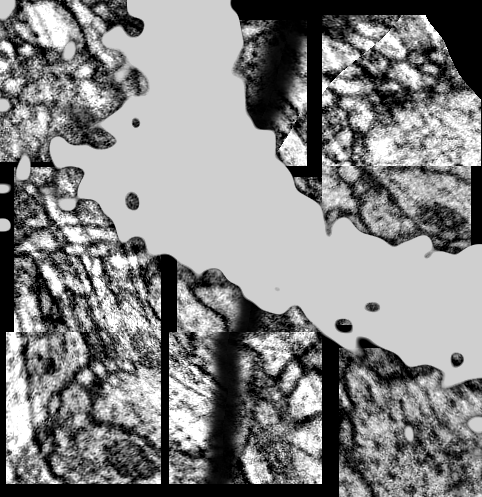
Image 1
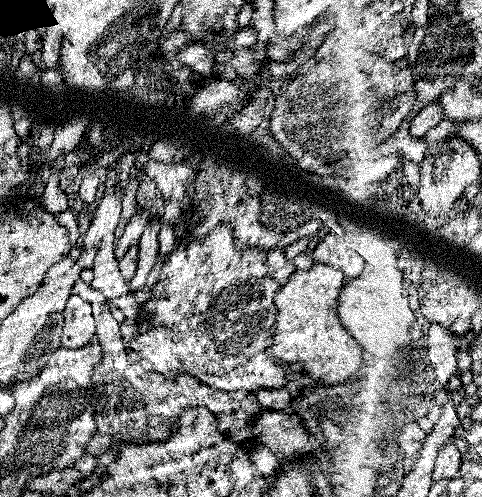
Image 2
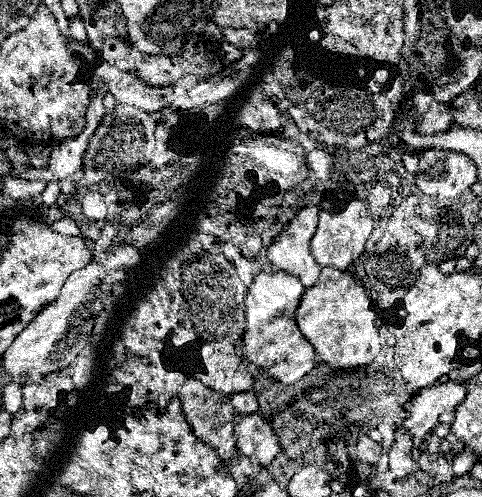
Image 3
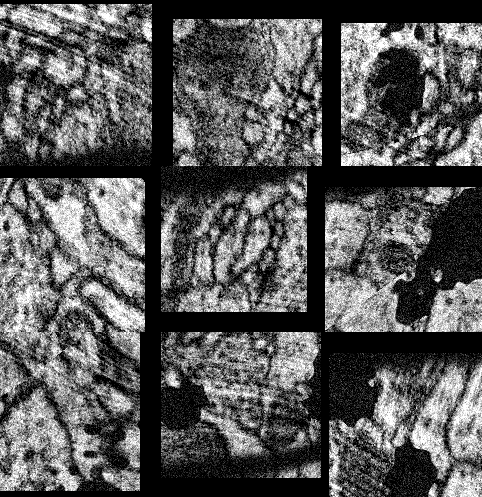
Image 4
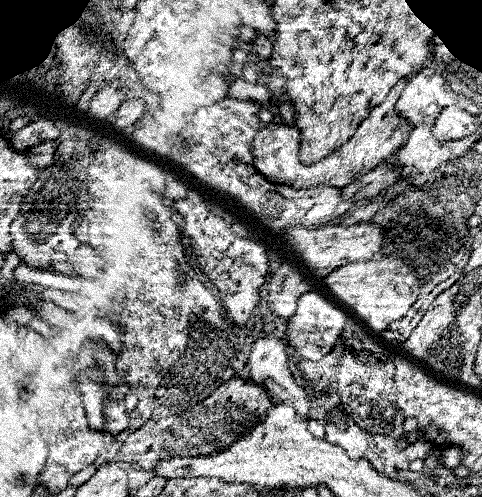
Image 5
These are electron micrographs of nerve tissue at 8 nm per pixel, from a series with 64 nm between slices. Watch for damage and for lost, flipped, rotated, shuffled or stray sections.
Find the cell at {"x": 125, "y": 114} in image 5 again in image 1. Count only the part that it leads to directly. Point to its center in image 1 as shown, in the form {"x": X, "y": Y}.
{"x": 374, "y": 206}

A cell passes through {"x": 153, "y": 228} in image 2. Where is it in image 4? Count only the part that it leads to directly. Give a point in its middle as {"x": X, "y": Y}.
{"x": 258, "y": 241}

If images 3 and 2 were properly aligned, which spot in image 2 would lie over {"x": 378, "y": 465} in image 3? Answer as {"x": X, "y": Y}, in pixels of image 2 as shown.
{"x": 425, "y": 459}

